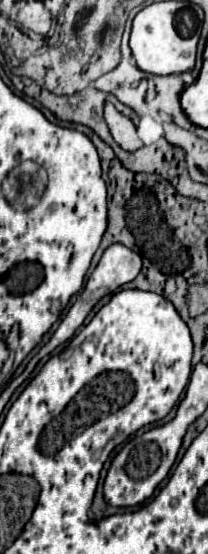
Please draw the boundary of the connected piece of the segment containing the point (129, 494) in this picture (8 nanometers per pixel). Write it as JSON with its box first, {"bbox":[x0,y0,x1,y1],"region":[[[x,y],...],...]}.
{"bbox":[104,415,192,507],"region":[[[176,415],[172,421],[164,425],[148,429],[142,435],[132,437],[112,459],[112,465],[104,479],[106,503],[110,503],[112,507],[134,507],[134,505],[144,503],[148,497],[152,497],[154,489],[164,481],[168,471],[172,469],[190,423],[192,423],[190,417]]]}

